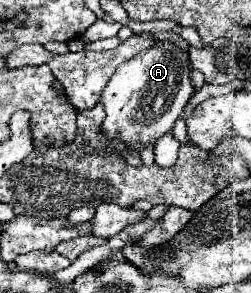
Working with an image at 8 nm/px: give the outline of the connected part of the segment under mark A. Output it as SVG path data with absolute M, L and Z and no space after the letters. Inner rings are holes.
M159 41L151 49L145 49L145 51L137 53L133 59L125 61L115 71L115 75L109 79L107 87L103 89L101 103L105 107L105 119L103 119L103 125L101 125L101 133L103 133L105 147L95 149L95 155L115 155L115 157L127 159L129 151L139 155L143 147L153 147L159 137L163 137L167 131L171 131L171 125L177 121L177 117L185 109L193 91L195 89L193 89L193 83L189 79L189 57L179 47L175 47L169 41ZM115 141L121 141L127 149L125 151L113 149Z

